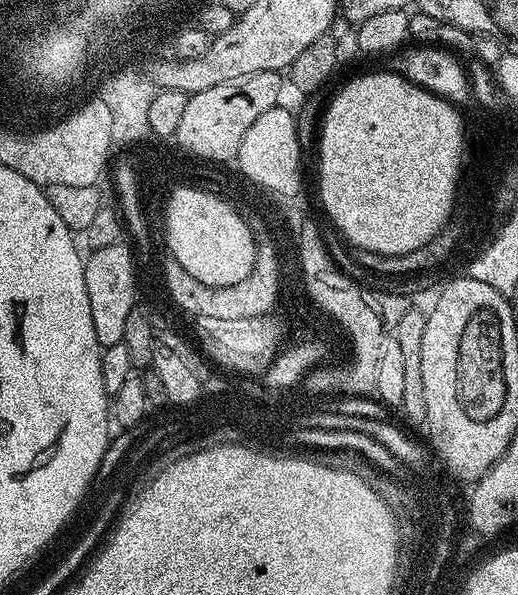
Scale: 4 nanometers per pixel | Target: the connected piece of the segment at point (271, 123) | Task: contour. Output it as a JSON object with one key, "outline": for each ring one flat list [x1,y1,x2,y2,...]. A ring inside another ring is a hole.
{"outline":[[280,107,267,110,260,114,256,122,248,129,248,134,244,134,244,142,240,142,240,150,236,157,236,168,239,173,250,172,254,180,259,180,261,184,270,184,270,188,282,192,294,192,294,184,303,187,304,176,302,175,302,144,298,141,298,124,295,113,284,110]]}

